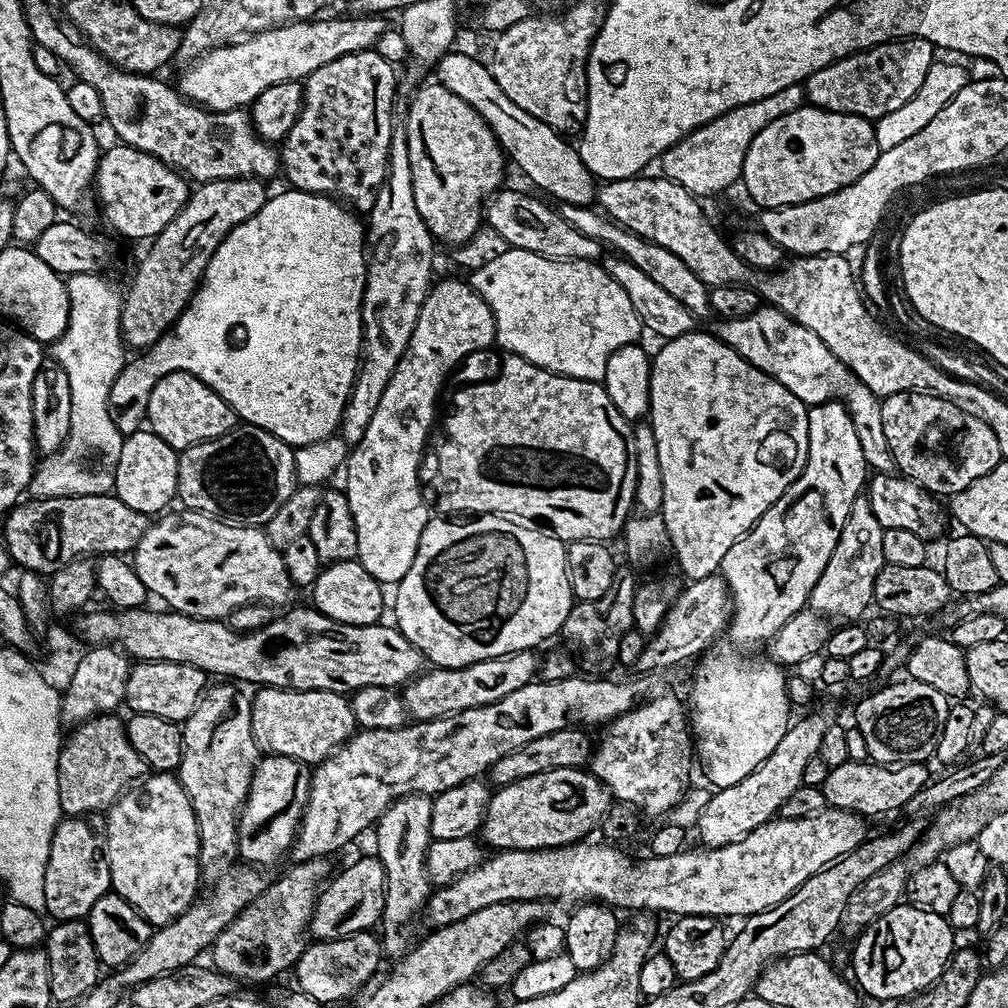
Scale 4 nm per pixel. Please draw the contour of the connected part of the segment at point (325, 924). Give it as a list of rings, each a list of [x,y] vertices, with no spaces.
[[[374,854],[360,856],[349,868],[342,869],[336,877],[334,876],[316,897],[312,920],[308,924],[309,933],[316,940],[337,940],[355,932],[375,929],[384,915],[382,862]]]

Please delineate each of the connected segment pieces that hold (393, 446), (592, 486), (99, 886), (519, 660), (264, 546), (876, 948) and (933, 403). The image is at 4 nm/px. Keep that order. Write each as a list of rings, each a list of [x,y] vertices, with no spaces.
[[[460,280],[433,283],[418,314],[406,354],[402,354],[402,362],[390,374],[390,383],[378,401],[374,418],[370,418],[370,426],[366,426],[366,434],[349,451],[342,491],[358,534],[358,559],[381,585],[399,584],[406,570],[410,570],[422,530],[430,519],[420,493],[419,468],[420,455],[436,416],[440,383],[459,360],[466,359],[471,352],[493,347],[495,338],[490,306],[486,306],[471,283],[463,284]]]
[[[511,354],[503,357],[504,365],[493,380],[485,384],[468,384],[452,400],[452,413],[444,420],[444,441],[440,444],[440,453],[436,456],[436,464],[440,467],[440,476],[444,479],[444,493],[437,502],[437,513],[440,514],[495,514],[515,518],[520,522],[539,522],[559,540],[611,541],[611,536],[619,537],[624,524],[630,517],[636,498],[636,466],[630,451],[629,441],[620,433],[620,427],[626,424],[625,418],[618,412],[610,400],[610,395],[603,383],[594,380],[579,380],[562,374],[554,374],[550,370],[542,370],[534,366],[526,358]]]
[[[64,818],[54,830],[54,838],[50,842],[50,858],[46,862],[46,882],[44,883],[44,893],[46,894],[44,912],[49,917],[52,915],[53,921],[84,920],[88,911],[94,906],[94,902],[98,902],[98,898],[106,895],[112,887],[104,841],[101,833],[96,833],[87,824],[88,822],[84,818]]]
[[[535,651],[511,652],[498,658],[486,658],[482,662],[474,662],[461,668],[429,667],[421,671],[415,680],[403,685],[405,713],[413,721],[437,720],[450,714],[458,714],[462,710],[470,710],[478,706],[486,706],[490,702],[498,702],[498,698],[506,698],[521,686],[531,684],[537,679],[541,667],[541,657]]]
[[[179,511],[161,515],[157,524],[156,521],[149,523],[146,534],[142,534],[142,542],[138,542],[130,560],[137,577],[153,597],[165,600],[168,603],[165,605],[171,611],[197,616],[203,620],[224,620],[233,610],[247,604],[279,606],[289,603],[287,600],[294,592],[294,585],[287,574],[281,549],[273,548],[263,527],[217,520],[215,516],[207,516],[205,512]]]
[[[907,902],[895,904],[855,937],[852,972],[856,975],[859,991],[865,997],[873,996],[876,1000],[889,1002],[925,992],[939,980],[956,951],[958,941],[955,935],[957,933],[947,916],[915,908]]]
[[[903,392],[883,397],[880,406],[883,429],[897,469],[937,497],[950,498],[955,492],[966,490],[970,482],[978,482],[982,474],[990,474],[990,470],[994,470],[994,466],[1001,462],[994,430],[990,430],[982,418],[974,418],[974,414],[966,414],[966,410],[954,406],[954,402],[931,396],[928,392]]]

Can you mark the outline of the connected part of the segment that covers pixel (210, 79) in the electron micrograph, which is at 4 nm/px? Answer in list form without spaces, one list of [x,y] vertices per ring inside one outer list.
[[[380,14],[343,15],[336,16],[333,20],[313,18],[299,20],[293,24],[283,24],[277,28],[241,38],[231,44],[223,44],[220,48],[211,48],[209,52],[197,56],[185,67],[188,69],[180,76],[178,91],[185,100],[207,108],[209,112],[225,112],[231,108],[247,109],[253,100],[260,97],[262,90],[270,90],[270,86],[278,86],[278,82],[303,81],[314,70],[318,70],[318,66],[326,66],[326,62],[334,62],[334,58],[375,49],[376,43],[386,30],[385,17]]]

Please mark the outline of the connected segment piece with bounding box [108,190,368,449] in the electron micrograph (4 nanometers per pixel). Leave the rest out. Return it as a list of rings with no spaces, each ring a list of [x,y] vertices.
[[[287,190],[269,195],[268,201],[246,222],[234,226],[230,234],[214,250],[214,258],[204,271],[204,279],[201,280],[199,288],[192,296],[192,301],[184,307],[183,314],[174,321],[172,327],[158,338],[158,342],[151,344],[149,348],[143,349],[139,354],[127,361],[124,369],[114,378],[114,386],[110,386],[110,398],[108,399],[108,410],[110,418],[123,434],[141,431],[148,414],[148,395],[150,390],[166,374],[185,372],[210,386],[227,402],[236,412],[237,417],[243,423],[253,424],[255,428],[266,430],[282,442],[291,444],[293,449],[306,446],[310,442],[324,440],[333,435],[340,427],[340,419],[344,413],[344,407],[352,393],[352,387],[356,381],[356,373],[360,370],[362,349],[364,346],[364,323],[362,322],[362,298],[366,286],[366,274],[368,273],[368,257],[366,255],[366,228],[361,217],[355,211],[349,210],[339,199],[331,196],[319,196],[316,192],[298,192]]]

